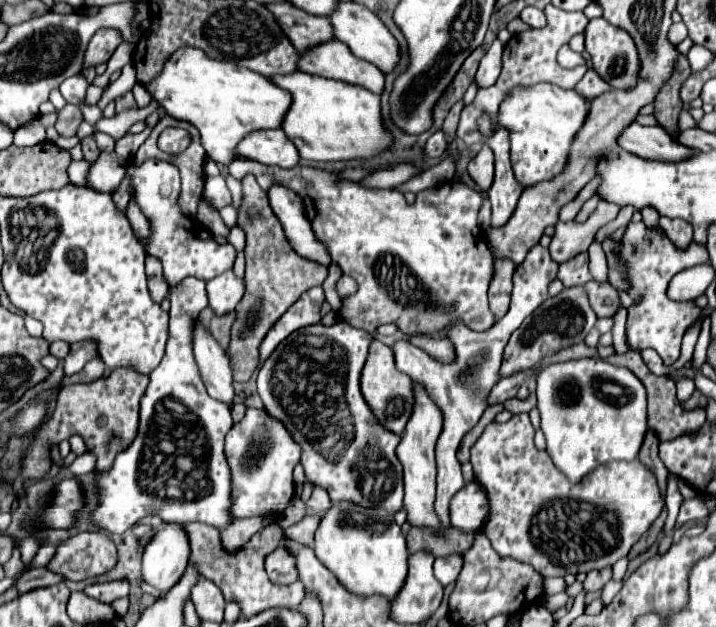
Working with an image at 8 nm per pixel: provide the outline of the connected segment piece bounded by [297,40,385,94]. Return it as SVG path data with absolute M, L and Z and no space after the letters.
M329 40L321 46L313 46L313 50L303 52L297 60L297 68L307 74L357 84L375 94L383 92L383 72L371 62L355 58L339 40Z

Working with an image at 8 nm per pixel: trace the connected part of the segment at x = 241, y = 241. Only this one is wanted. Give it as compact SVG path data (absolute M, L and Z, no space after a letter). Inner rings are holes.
M233 226L227 237L227 242L233 245L237 252L241 252L245 248L245 232L239 226Z

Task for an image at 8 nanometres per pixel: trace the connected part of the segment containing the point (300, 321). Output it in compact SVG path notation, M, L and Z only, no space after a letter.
M311 288L307 290L281 318L279 322L269 330L269 334L265 336L265 340L261 342L261 362L265 362L265 358L269 358L269 354L275 350L275 346L285 340L291 332L317 324L321 320L321 304L325 300L323 288Z

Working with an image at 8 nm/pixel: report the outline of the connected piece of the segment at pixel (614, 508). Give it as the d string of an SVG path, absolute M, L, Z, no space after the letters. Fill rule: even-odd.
M515 414L511 416L509 422L505 424L497 424L497 422L491 422L485 432L481 434L481 438L475 442L475 446L471 448L471 464L473 464L473 472L475 472L475 480L485 488L487 492L487 498L489 498L489 506L491 506L491 512L489 512L489 520L485 522L483 526L483 532L485 536L489 538L493 550L501 556L501 558L513 558L513 560L519 560L519 562L527 562L531 564L541 576L565 576L565 574L579 574L579 572L589 572L589 570L601 570L605 566L613 566L619 558L627 556L631 546L649 530L649 526L657 520L657 516L661 514L663 506L665 506L665 500L661 496L661 490L657 486L657 480L655 480L655 474L651 470L647 470L639 460L633 460L633 462L607 462L607 464L601 464L597 470L593 470L591 474L587 474L579 484L573 484L569 478L565 478L565 474L561 474L555 464L551 462L551 458L547 456L547 452L541 452L535 448L533 444L533 426L529 422L529 416L527 414Z

